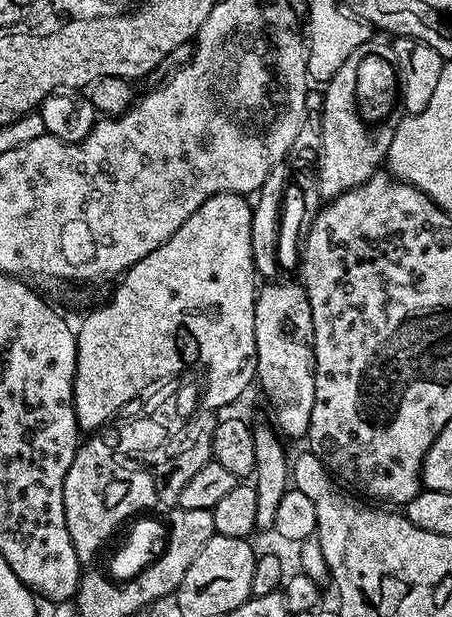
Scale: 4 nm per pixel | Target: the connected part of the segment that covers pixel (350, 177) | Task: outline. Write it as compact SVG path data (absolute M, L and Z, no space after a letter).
M369 41L357 47L345 63L341 65L330 81L325 85L323 93L323 152L319 167L319 191L324 198L330 199L365 183L381 167L373 165L384 164L385 159L373 159L377 155L386 158L389 138L395 131L397 124L397 109L390 107L377 119L365 119L361 115L361 108L357 101L357 79L355 69L363 53L369 51Z

